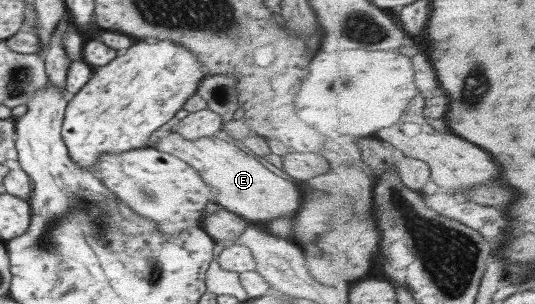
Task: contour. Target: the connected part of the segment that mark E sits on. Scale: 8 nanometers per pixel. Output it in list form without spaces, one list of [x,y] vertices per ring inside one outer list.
[[[171,130],[160,139],[153,139],[152,144],[160,152],[180,158],[192,166],[200,174],[202,182],[217,190],[214,202],[226,211],[236,213],[242,220],[270,223],[280,218],[290,218],[290,214],[294,214],[298,208],[300,192],[292,182],[276,176],[249,152],[220,140],[218,136],[186,140],[186,137]]]

